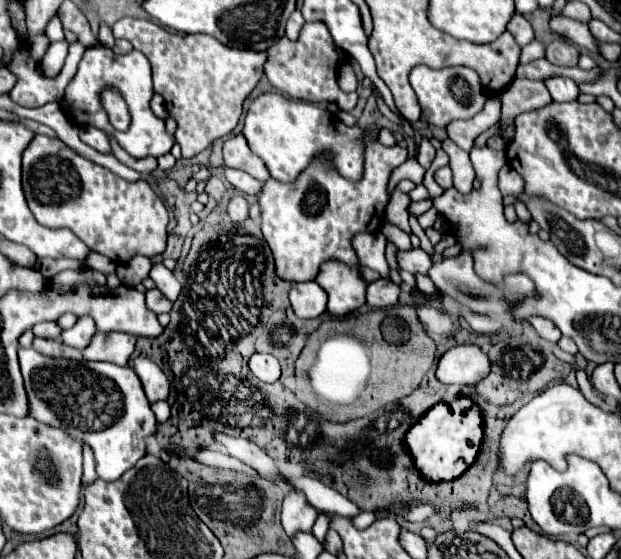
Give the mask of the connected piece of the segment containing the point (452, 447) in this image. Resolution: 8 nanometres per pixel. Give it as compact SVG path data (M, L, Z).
M456 395L450 403L434 405L406 435L418 471L428 481L450 481L460 477L474 461L484 439L484 417L468 395Z

